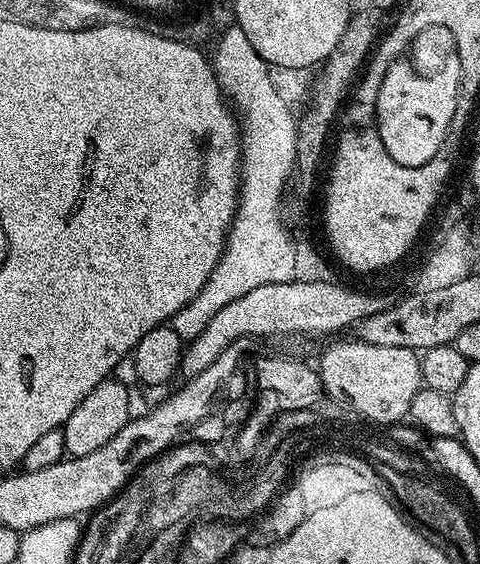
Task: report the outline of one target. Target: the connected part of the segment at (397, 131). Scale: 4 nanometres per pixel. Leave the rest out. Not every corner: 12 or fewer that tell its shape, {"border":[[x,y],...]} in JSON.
{"border":[[456,58],[389,67],[375,130],[404,167],[434,162],[455,116]]}

